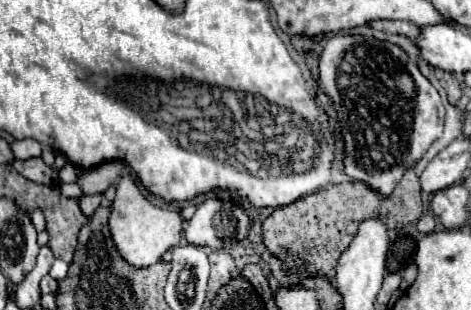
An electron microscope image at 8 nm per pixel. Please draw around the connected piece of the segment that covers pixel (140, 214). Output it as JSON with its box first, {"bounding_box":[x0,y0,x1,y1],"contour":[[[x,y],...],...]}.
{"bounding_box":[109,175,183,267],"contour":[[[123,175],[121,181],[117,183],[117,197],[111,207],[111,217],[109,217],[109,227],[113,241],[119,249],[119,253],[137,267],[147,267],[157,263],[163,253],[179,243],[183,237],[183,217],[179,211],[169,211],[163,207],[153,205],[143,197],[131,175]]]}

